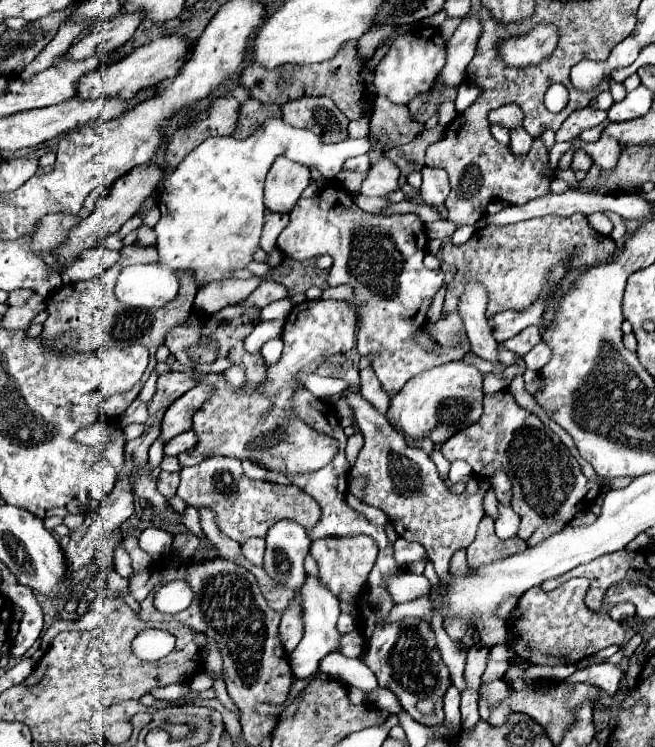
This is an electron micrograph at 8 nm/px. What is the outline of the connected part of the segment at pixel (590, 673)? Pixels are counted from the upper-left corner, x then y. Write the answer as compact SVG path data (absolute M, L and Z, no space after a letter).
M600 663L600 665L592 665L586 669L578 669L576 673L572 673L570 677L566 677L566 683L590 683L600 687L602 691L606 691L608 695L613 696L618 691L618 685L624 677L624 671L620 665L612 665L612 663Z

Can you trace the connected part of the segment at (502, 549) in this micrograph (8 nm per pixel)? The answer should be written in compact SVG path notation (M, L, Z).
M484 515L478 525L476 539L466 549L466 559L472 569L480 569L480 567L496 563L500 559L506 559L514 553L520 553L520 551L524 551L524 547L528 547L526 541L522 541L518 537L512 537L506 541L498 539L494 533L494 521L488 515Z

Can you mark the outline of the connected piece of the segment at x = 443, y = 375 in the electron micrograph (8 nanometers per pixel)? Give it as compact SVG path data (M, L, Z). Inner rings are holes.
M450 361L412 377L390 401L386 419L412 441L428 437L434 445L446 443L458 431L474 425L482 415L482 373L462 361Z

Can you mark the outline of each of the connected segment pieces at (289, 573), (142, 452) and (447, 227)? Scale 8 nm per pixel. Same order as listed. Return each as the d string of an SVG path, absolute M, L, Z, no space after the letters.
M276 521L266 533L264 569L276 581L296 591L306 581L304 557L310 549L310 537L296 521Z
M168 371L158 377L156 395L148 405L150 417L146 421L146 431L142 433L142 437L138 437L134 441L126 441L128 455L136 455L136 459L140 459L140 463L148 461L148 447L160 435L160 423L164 419L166 409L178 397L182 397L186 391L190 391L194 385L196 385L196 377L186 371Z
M437 220L425 225L429 239L443 239L451 236L457 229L456 225L448 220Z

